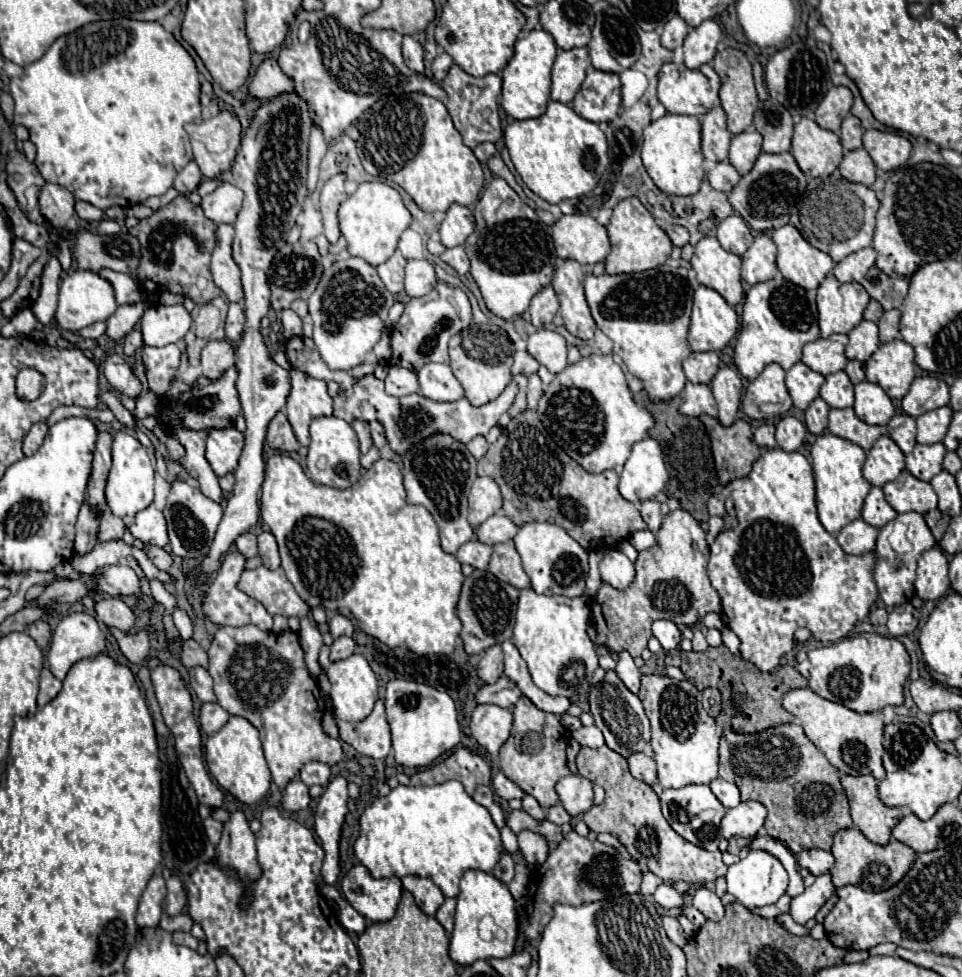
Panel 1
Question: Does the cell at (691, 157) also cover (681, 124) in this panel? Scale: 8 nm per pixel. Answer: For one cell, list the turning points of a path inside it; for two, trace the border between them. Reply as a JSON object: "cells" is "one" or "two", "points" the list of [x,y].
{"cells":"one","points":[[680,135]]}

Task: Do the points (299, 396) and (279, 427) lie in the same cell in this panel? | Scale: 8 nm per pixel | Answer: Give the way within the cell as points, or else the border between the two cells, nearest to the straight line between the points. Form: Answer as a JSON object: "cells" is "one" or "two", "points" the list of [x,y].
{"cells":"two","points":[[284,410],[301,447]]}

